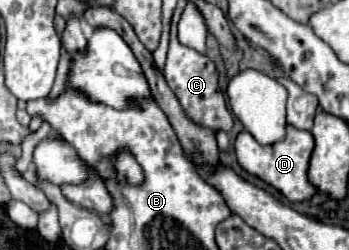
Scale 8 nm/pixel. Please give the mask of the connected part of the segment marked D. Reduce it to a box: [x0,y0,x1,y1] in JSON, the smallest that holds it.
[234,126,318,202]

